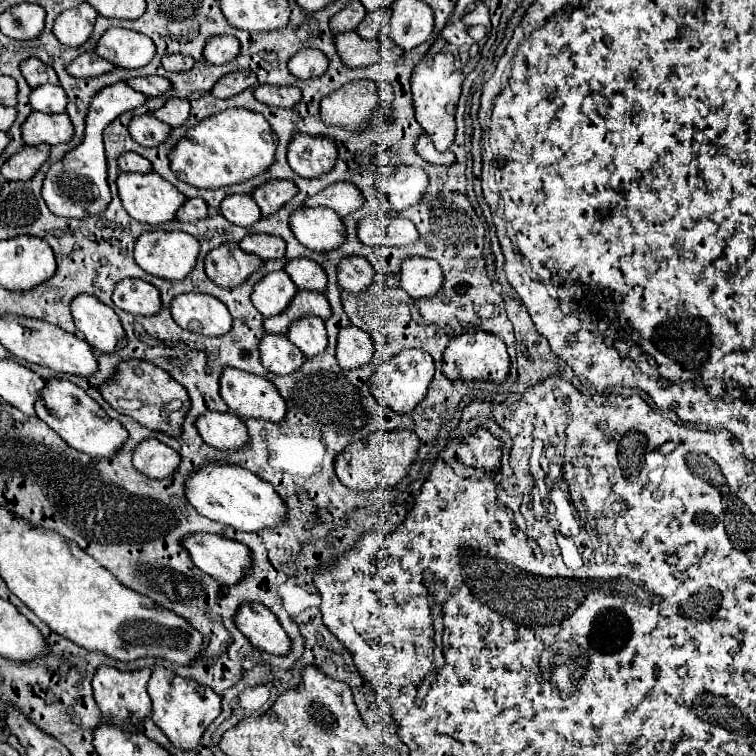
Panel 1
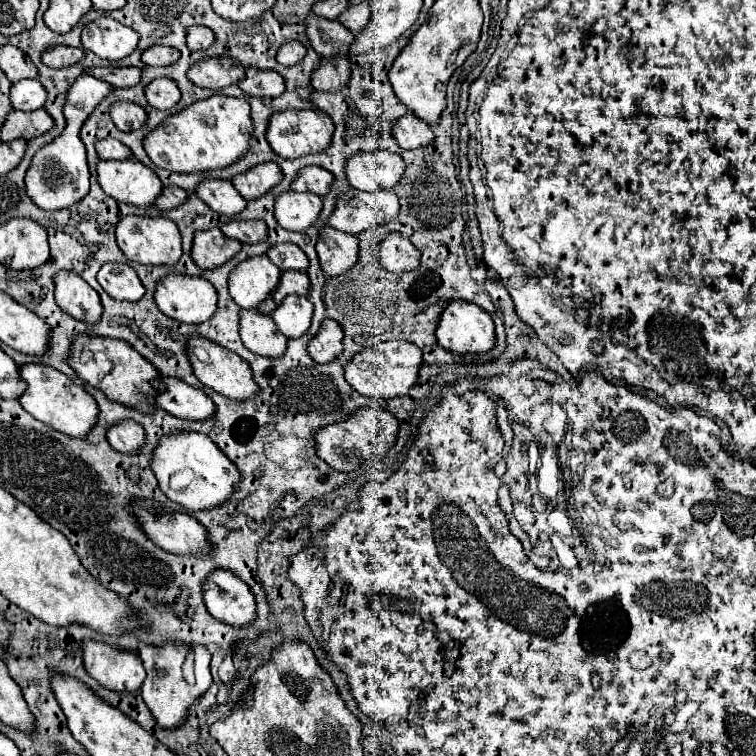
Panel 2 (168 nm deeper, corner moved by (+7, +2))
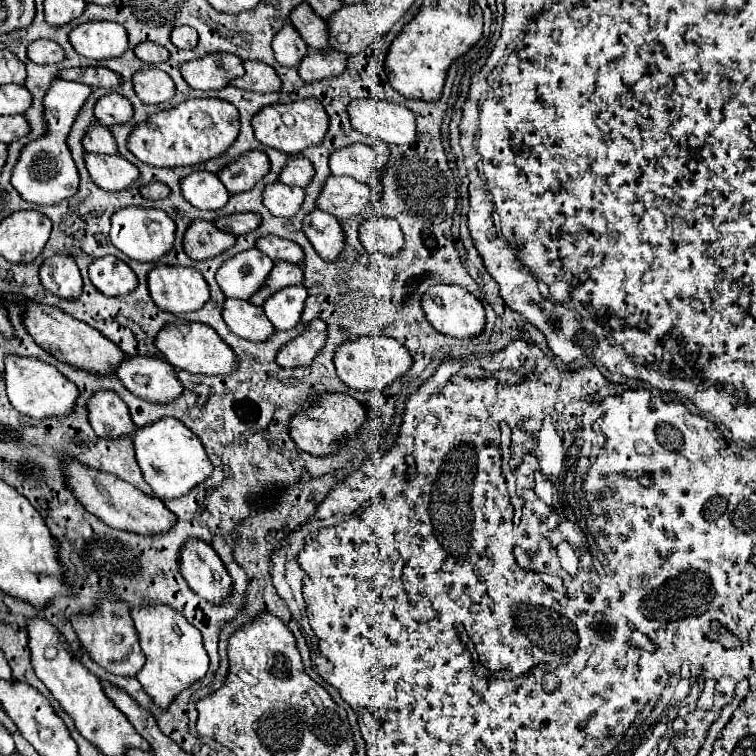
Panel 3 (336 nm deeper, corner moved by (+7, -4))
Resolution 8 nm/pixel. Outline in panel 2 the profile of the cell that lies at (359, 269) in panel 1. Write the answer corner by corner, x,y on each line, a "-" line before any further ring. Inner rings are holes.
325,226
319,230
321,238
317,242
317,254
321,268
327,276
339,276
357,262
359,240
341,230

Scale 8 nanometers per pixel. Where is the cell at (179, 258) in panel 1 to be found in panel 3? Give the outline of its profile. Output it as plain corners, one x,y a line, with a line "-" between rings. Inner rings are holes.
123,208
111,216
111,242
117,250
139,262
157,262
161,256
173,250
175,222
161,210
151,208

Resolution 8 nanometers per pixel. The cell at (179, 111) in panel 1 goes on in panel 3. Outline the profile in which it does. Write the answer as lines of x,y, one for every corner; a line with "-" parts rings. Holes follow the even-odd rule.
147,68
137,72
133,76
133,88
135,88
135,94
145,104
163,104
175,96
173,80
157,68

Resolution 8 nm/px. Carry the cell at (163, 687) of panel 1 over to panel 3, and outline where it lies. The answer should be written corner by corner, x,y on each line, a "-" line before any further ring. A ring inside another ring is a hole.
165,606
135,608
131,618
135,622
139,644
147,660
143,670
137,674
137,680
141,682
147,696
155,702
155,706
167,710
177,694
201,680
209,670
209,656
203,648
201,634
179,612
173,612

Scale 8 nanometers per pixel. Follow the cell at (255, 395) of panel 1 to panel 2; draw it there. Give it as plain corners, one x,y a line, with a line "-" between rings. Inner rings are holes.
199,334
189,338
187,342
187,358
193,366
193,372
195,376
209,388
217,390
219,394
225,394
229,398
235,398
235,400
243,400
243,398
251,398
259,392
259,386
253,382
253,374
251,374
251,368
249,364
239,356
239,354
233,354
231,350
223,348
223,346
217,346
215,342
207,342
207,338
201,338

